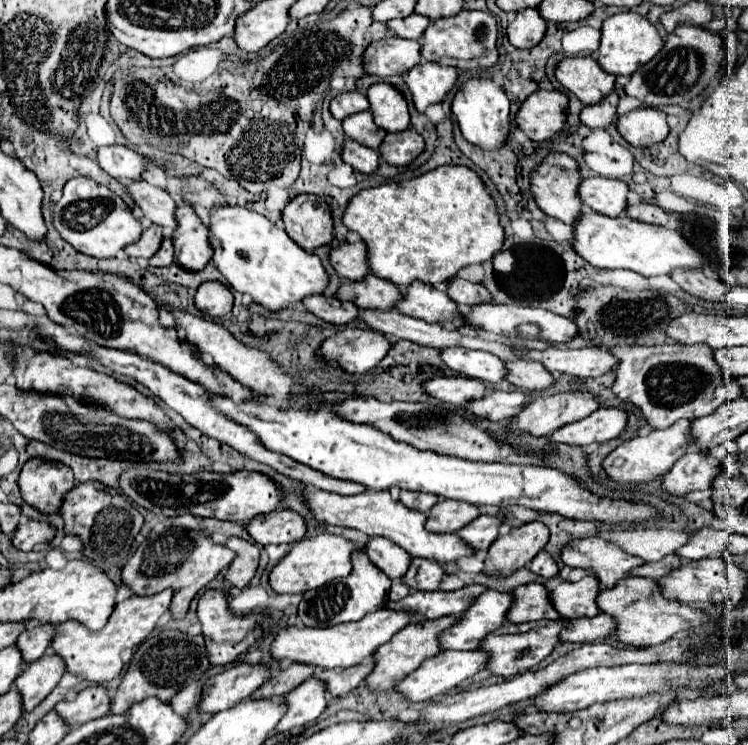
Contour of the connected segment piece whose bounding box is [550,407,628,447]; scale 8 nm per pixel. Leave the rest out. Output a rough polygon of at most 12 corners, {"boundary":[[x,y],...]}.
{"boundary":[[602,407],[568,423],[550,439],[590,445],[618,437],[626,411]]}

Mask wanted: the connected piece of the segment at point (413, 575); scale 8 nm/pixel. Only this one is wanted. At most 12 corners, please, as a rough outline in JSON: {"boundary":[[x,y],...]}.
{"boundary":[[416,557],[404,583],[438,591],[446,571],[440,563]]}

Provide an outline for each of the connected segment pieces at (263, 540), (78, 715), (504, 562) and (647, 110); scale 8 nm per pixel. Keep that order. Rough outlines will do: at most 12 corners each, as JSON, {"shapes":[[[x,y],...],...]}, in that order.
{"shapes":[[[292,509],[254,517],[248,533],[260,545],[296,543],[306,521]],[[104,685],[82,689],[76,699],[60,701],[56,711],[70,723],[110,713]],[[532,521],[498,537],[484,573],[510,575],[546,547],[548,529]],[[640,107],[618,117],[632,147],[666,139],[666,113]]]}

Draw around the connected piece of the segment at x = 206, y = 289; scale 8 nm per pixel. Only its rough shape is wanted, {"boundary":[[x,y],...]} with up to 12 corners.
{"boundary":[[206,281],[194,303],[206,317],[232,311],[234,295],[224,283]]}

